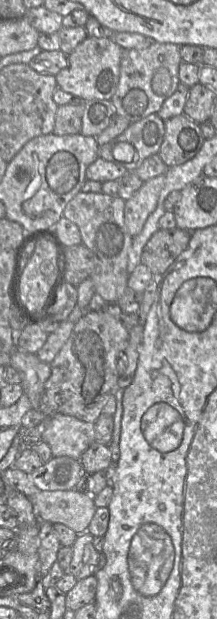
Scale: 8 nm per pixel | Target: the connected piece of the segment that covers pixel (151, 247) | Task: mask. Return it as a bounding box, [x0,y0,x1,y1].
[141,227,193,275]

